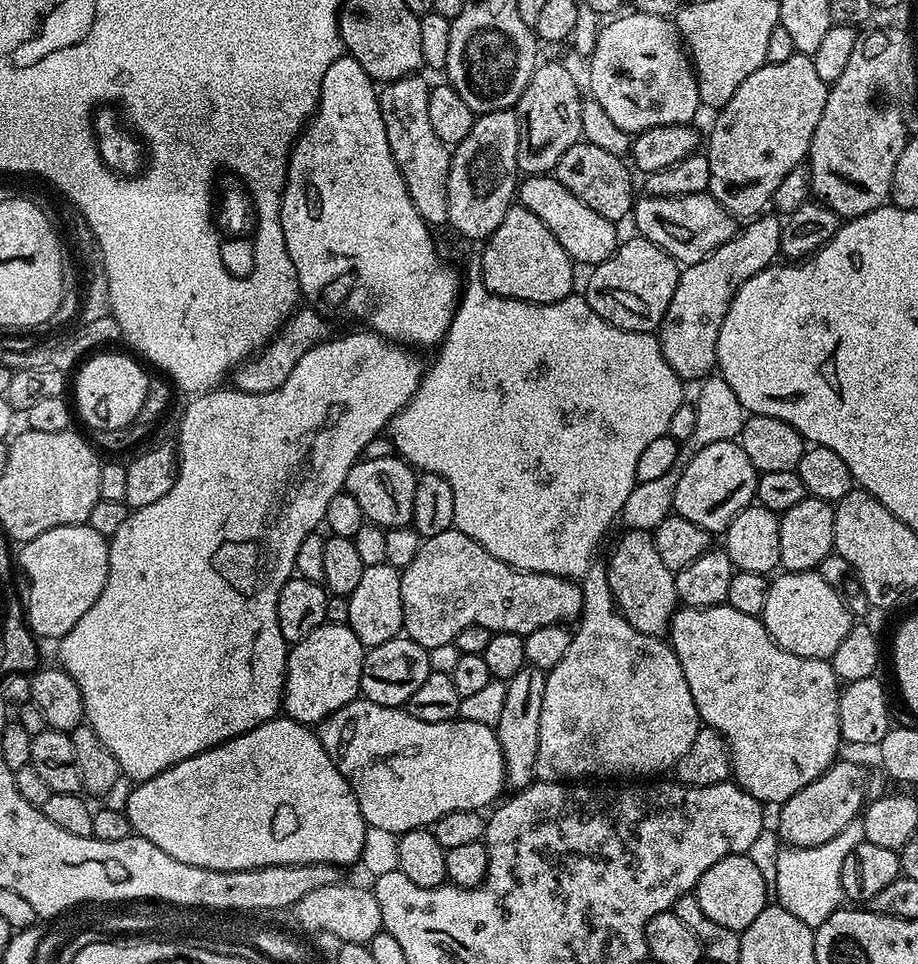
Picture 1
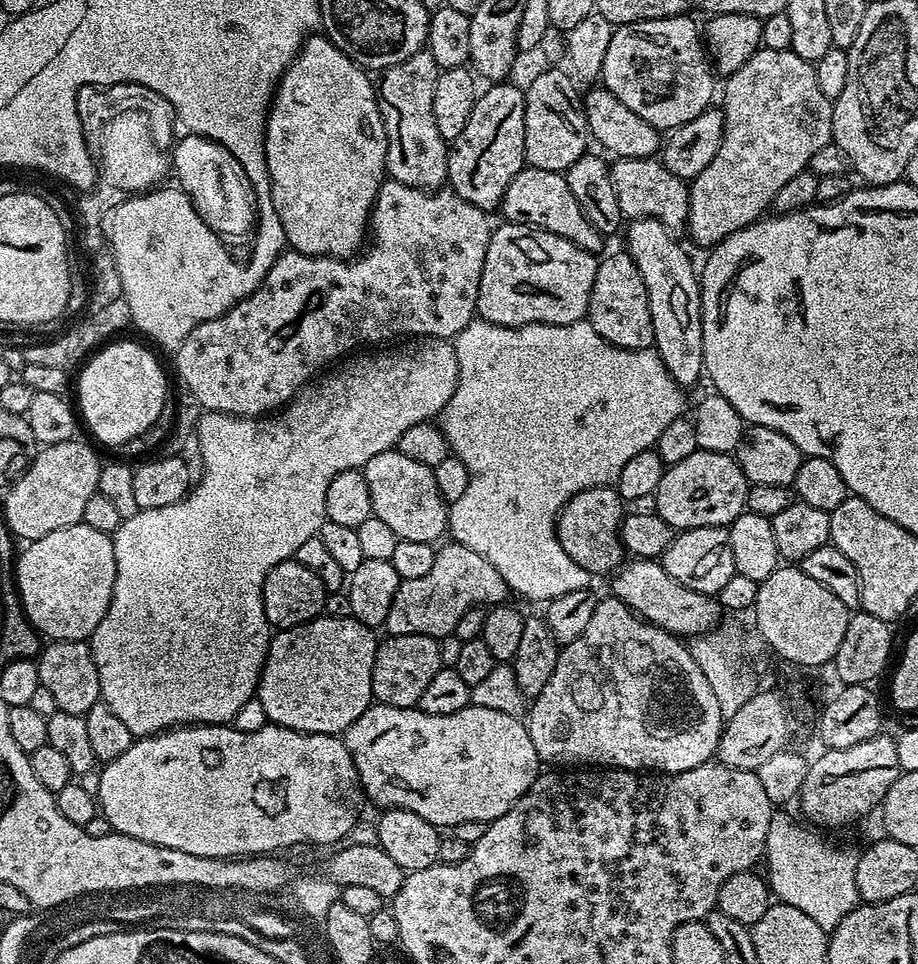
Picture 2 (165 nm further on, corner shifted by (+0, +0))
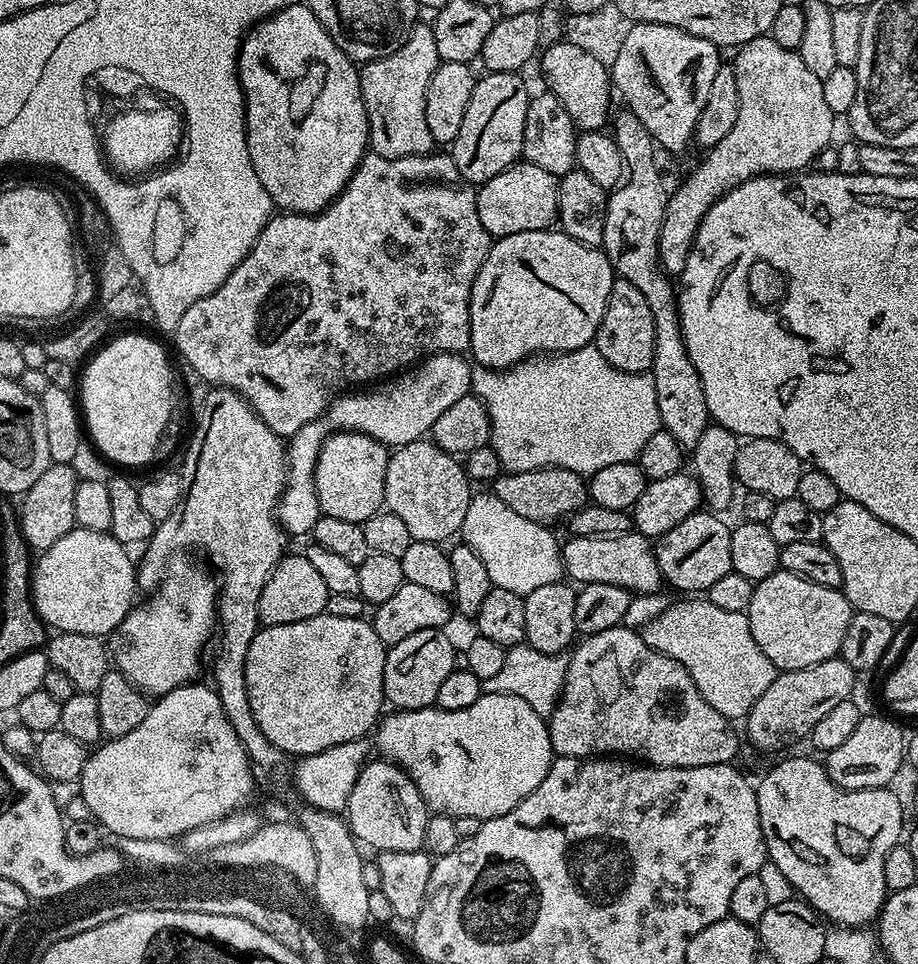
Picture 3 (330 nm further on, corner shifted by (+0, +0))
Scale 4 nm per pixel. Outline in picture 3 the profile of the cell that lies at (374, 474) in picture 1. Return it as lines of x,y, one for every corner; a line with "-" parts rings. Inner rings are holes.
431,442
401,444
388,457
386,474
384,475
383,507
402,522
412,540
425,540
431,544
440,544
444,540
451,541
457,535
464,521
464,512
468,509
470,491
469,477
465,469
458,465
457,457
449,456
441,448

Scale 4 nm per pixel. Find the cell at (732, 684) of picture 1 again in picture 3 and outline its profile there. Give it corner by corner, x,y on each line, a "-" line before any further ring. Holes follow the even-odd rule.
633,530
621,536
610,537
573,536
565,541
562,544
562,555
564,571
569,581
580,586
586,584
622,586
633,594
661,591
662,577
656,549
653,541
641,532

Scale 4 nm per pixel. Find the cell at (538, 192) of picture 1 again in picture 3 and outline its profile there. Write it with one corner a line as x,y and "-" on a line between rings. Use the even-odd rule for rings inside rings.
517,162
502,170
502,174
494,174
485,184
475,189
474,199
478,218
489,236
499,238
529,232
530,230
545,230
548,224
557,219
558,177
546,174
539,166
527,162

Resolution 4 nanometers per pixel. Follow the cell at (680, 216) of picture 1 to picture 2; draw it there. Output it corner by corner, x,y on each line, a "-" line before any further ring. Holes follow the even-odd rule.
650,156
616,158
611,161
610,167
621,217
629,221
657,220
669,230
683,229
687,225
689,185
670,174
663,162

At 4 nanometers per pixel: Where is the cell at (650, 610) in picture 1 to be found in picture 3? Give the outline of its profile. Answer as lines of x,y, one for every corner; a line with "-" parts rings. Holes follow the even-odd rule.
539,468
533,472
509,472
496,477
494,495
510,510
522,514
535,524
552,526
555,520
563,521
589,503
588,485
585,477
574,470
565,468

